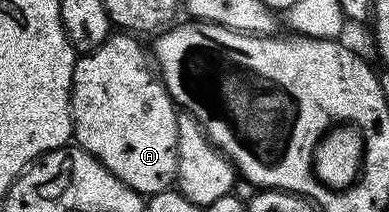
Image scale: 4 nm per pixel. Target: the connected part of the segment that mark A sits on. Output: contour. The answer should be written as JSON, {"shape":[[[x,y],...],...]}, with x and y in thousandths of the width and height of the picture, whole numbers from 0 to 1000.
{"shape":[[[290,160],[280,184],[265,198],[265,217],[254,217],[239,245],[221,245],[195,269],[188,307],[188,434],[177,453],[177,500],[188,514],[188,632],[185,656],[193,679],[244,736],[278,807],[290,816],[308,854],[350,906],[373,920],[393,920],[398,910],[424,910],[447,882],[450,849],[458,854],[455,816],[455,538],[458,514],[450,505],[445,467],[434,458],[434,434],[424,415],[424,396],[414,382],[414,363],[398,316],[396,288],[388,278],[386,250],[360,208],[355,175],[342,160]]]}

